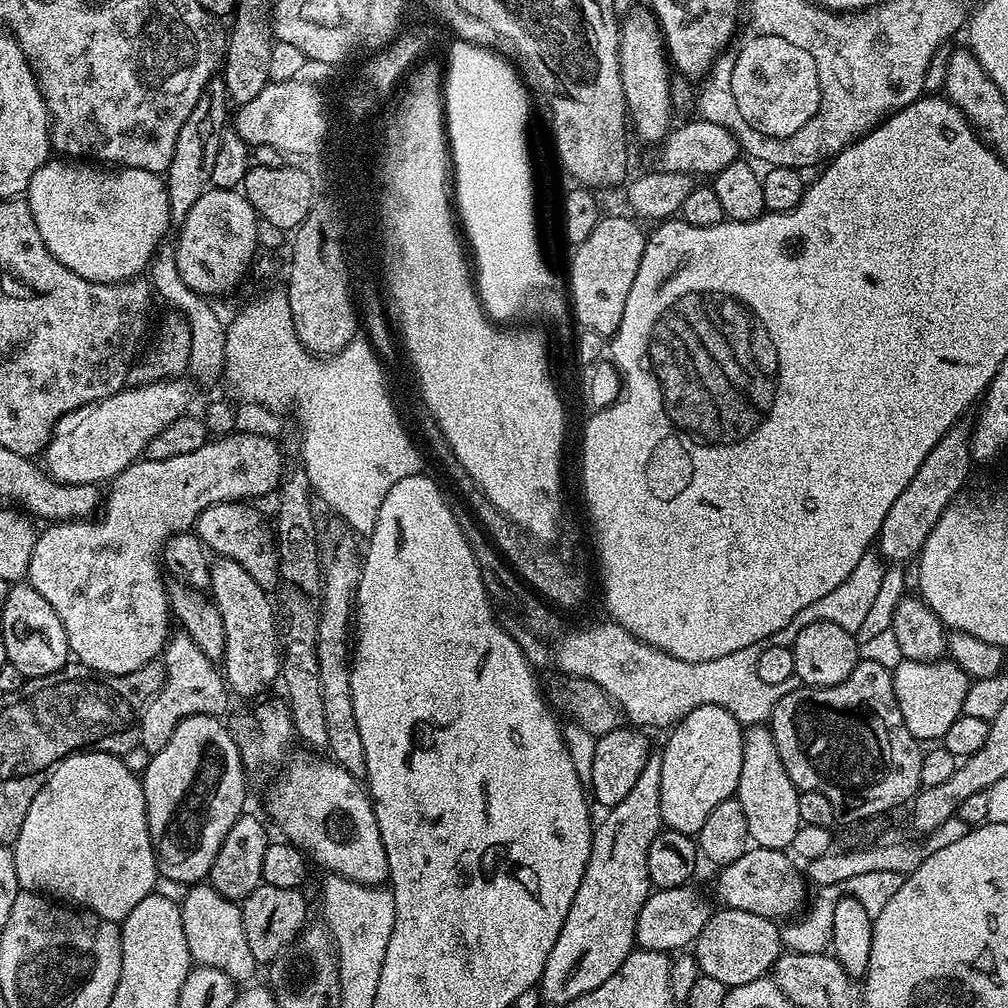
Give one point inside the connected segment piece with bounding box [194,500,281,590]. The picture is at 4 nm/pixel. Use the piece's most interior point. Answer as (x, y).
(233, 529)

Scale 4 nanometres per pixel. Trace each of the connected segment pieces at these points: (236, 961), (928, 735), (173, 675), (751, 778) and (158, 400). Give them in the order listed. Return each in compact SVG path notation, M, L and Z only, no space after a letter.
M197 882L187 889L179 906L182 930L186 930L186 946L197 965L222 970L234 982L248 980L258 971L254 954L250 954L250 945L246 943L246 930L242 930L242 914L237 901L218 894L211 883Z
M948 658L930 662L901 659L899 663L895 665L892 681L894 698L898 702L898 710L902 710L906 730L910 730L915 740L921 742L943 741L946 730L950 730L950 725L962 715L970 677Z
M180 630L169 635L162 653L164 666L164 684L152 699L143 705L140 712L139 747L150 753L162 750L166 742L170 742L170 734L187 716L223 717L228 708L230 689L225 681L223 671L188 637L187 632Z
M752 726L745 731L742 774L736 787L735 799L742 802L748 834L755 847L791 849L794 834L798 834L801 825L798 818L798 789L790 782L782 766L771 727Z
M187 379L154 380L151 384L128 386L115 392L110 398L97 400L95 404L87 404L73 412L67 412L52 430L52 437L44 445L43 467L53 480L60 484L95 484L100 480L111 482L122 470L126 470L145 455L148 443L158 434L158 430L166 430L170 422L185 415L189 411L188 403L192 400L192 392L188 389Z

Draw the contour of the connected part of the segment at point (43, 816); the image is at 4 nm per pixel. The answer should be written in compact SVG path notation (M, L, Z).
M81 750L60 761L47 773L44 782L35 789L30 802L26 830L19 832L14 841L21 889L71 902L103 920L122 922L142 898L153 895L158 875L141 777L131 772L121 757Z

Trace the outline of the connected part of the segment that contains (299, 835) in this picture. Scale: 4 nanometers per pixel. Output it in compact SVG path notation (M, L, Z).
M319 755L296 756L283 765L279 773L280 781L268 800L268 812L287 843L293 844L301 852L312 856L329 873L336 873L356 883L366 885L383 885L388 878L386 850L382 846L382 834L378 830L378 818L372 809L372 798L365 785L354 777L343 766L331 759L319 760Z

